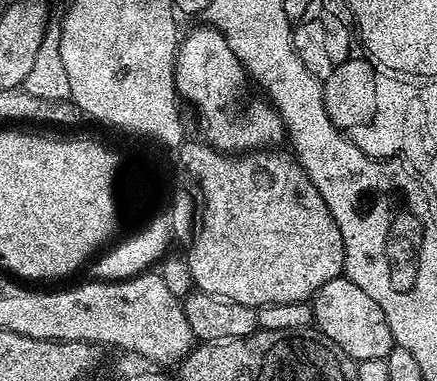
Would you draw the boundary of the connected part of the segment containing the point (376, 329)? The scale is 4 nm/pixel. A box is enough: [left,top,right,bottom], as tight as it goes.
[312,277,394,359]

